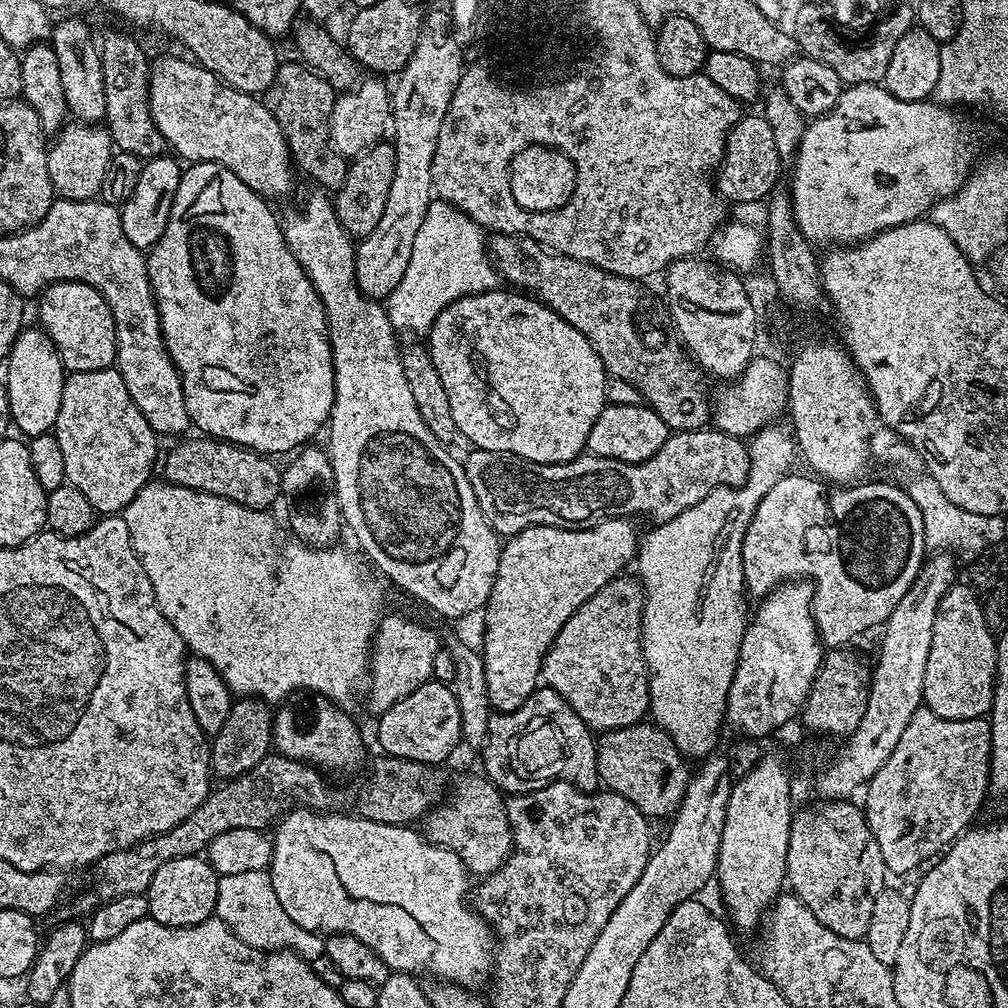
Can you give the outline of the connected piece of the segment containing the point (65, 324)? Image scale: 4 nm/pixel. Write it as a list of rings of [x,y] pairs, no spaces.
[[[73,280],[51,284],[39,293],[39,327],[54,342],[65,369],[69,373],[89,372],[113,367],[116,363],[116,323],[110,306],[98,290]]]

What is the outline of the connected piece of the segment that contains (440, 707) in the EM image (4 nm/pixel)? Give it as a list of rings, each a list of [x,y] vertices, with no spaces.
[[[430,679],[418,690],[406,694],[402,702],[394,702],[390,710],[379,713],[376,724],[376,740],[380,743],[379,751],[389,756],[406,758],[419,764],[443,765],[443,760],[455,750],[456,744],[461,743],[460,731],[462,730],[462,718],[458,715],[458,702],[456,695],[447,684],[441,684],[439,680]]]

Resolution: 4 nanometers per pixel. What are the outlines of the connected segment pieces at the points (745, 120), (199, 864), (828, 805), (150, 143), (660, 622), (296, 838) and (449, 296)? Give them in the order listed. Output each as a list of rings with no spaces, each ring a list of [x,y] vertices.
[[[741,115],[736,125],[728,132],[724,156],[714,173],[714,187],[725,201],[736,204],[752,204],[755,200],[767,201],[777,191],[782,161],[778,146],[774,143],[774,130],[763,115]]]
[[[203,855],[183,856],[158,866],[158,874],[150,882],[148,891],[148,916],[162,922],[162,926],[181,928],[194,926],[203,920],[213,919],[218,902],[218,876]]]
[[[851,799],[824,800],[816,803],[820,804],[806,809],[805,812],[797,811],[792,817],[786,854],[787,887],[806,905],[810,914],[814,914],[814,918],[818,918],[818,922],[826,926],[826,930],[834,930],[834,934],[842,938],[865,939],[870,930],[870,913],[874,911],[874,902],[878,899],[878,894],[886,887],[884,876],[889,875],[889,870],[879,854],[868,856],[868,848],[870,852],[874,841],[864,817],[863,807],[859,803]]]
[[[112,32],[99,45],[105,87],[105,114],[103,123],[112,136],[112,143],[119,151],[139,156],[141,161],[163,156],[166,152],[164,136],[154,126],[148,105],[148,69],[150,56],[126,32]]]
[[[777,422],[769,423],[768,427],[763,428],[761,432],[755,433],[747,441],[748,457],[750,458],[750,470],[748,479],[742,484],[737,484],[731,488],[715,488],[714,491],[702,502],[682,510],[674,518],[670,518],[665,524],[657,524],[651,530],[648,537],[641,539],[638,544],[638,551],[634,561],[635,571],[638,573],[640,585],[644,587],[644,608],[640,612],[640,641],[644,651],[644,661],[648,667],[648,706],[650,709],[651,719],[656,727],[661,728],[663,732],[674,742],[674,746],[680,751],[685,758],[700,756],[704,758],[713,751],[716,744],[716,738],[720,734],[720,727],[723,729],[726,724],[726,713],[728,710],[728,695],[730,694],[730,682],[734,682],[734,674],[738,666],[738,654],[742,646],[744,629],[746,627],[746,612],[744,616],[744,600],[746,601],[746,589],[744,587],[744,571],[742,570],[742,542],[746,530],[750,526],[750,518],[754,518],[754,510],[766,494],[770,494],[770,486],[778,482],[783,476],[789,475],[792,459],[797,459],[798,449],[793,436],[787,427],[784,428]]]
[[[292,809],[280,817],[271,833],[270,875],[278,902],[282,902],[282,910],[286,910],[302,930],[343,934],[366,942],[393,973],[425,972],[425,977],[476,990],[479,984],[489,983],[494,968],[497,941],[492,927],[468,901],[470,873],[458,854],[440,844],[432,844],[427,836],[414,829],[402,824],[366,820],[355,814],[341,814],[336,810]]]
[[[433,199],[426,210],[426,219],[414,234],[414,250],[410,250],[410,266],[402,274],[402,282],[386,297],[388,317],[397,333],[426,334],[434,326],[438,314],[455,300],[479,292],[491,292],[501,283],[486,247],[485,233],[480,233],[477,221],[455,204]]]

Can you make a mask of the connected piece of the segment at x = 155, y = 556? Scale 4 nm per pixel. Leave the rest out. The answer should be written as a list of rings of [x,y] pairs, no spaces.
[[[149,482],[142,486],[142,490],[138,490],[138,494],[134,494],[134,498],[123,510],[124,521],[126,522],[126,530],[130,530],[130,542],[134,546],[134,550],[138,554],[138,558],[142,562],[142,566],[146,570],[146,574],[150,578],[150,586],[154,586],[154,594],[156,595],[156,604],[160,607],[160,613],[168,619],[170,626],[174,626],[174,630],[178,630],[178,634],[184,640],[185,649],[192,656],[200,656],[210,666],[214,666],[214,670],[218,670],[218,674],[228,683],[228,688],[237,697],[259,697],[265,702],[273,702],[272,700],[280,700],[276,702],[284,702],[288,695],[291,694],[295,688],[309,688],[307,691],[312,694],[319,694],[325,696],[327,700],[331,700],[333,704],[340,706],[348,700],[356,692],[356,687],[361,687],[362,681],[367,677],[370,671],[370,653],[372,650],[372,638],[376,635],[376,625],[381,619],[382,611],[380,612],[380,604],[376,601],[376,592],[368,585],[368,580],[364,577],[364,572],[360,569],[360,564],[341,546],[329,546],[327,548],[311,548],[310,545],[304,544],[296,536],[293,536],[287,527],[282,526],[271,515],[271,511],[263,508],[247,508],[238,502],[230,502],[226,498],[218,498],[214,494],[206,494],[198,490],[190,490],[186,486],[178,486],[177,484],[170,484],[167,482]]]

